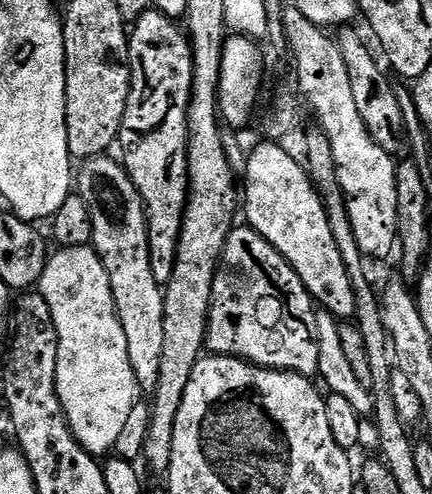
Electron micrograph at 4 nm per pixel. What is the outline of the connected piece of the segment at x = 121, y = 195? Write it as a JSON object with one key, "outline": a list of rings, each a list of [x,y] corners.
{"outline":[[[110,156],[96,157],[93,160],[87,160],[83,163],[83,168],[76,176],[76,186],[79,195],[83,200],[87,202],[88,209],[92,215],[92,242],[91,247],[95,248],[98,255],[100,255],[101,262],[106,266],[108,271],[108,277],[112,283],[112,293],[114,294],[114,302],[116,303],[116,313],[120,315],[120,321],[122,322],[122,330],[126,330],[126,344],[130,350],[130,363],[134,366],[134,376],[137,379],[139,387],[148,394],[155,393],[158,386],[158,380],[160,378],[160,371],[162,370],[162,346],[164,345],[164,293],[165,289],[154,278],[154,270],[152,269],[152,258],[150,250],[150,238],[148,237],[148,213],[144,211],[144,204],[137,187],[130,178],[128,171],[124,166],[116,159],[116,161],[110,159]]]}

